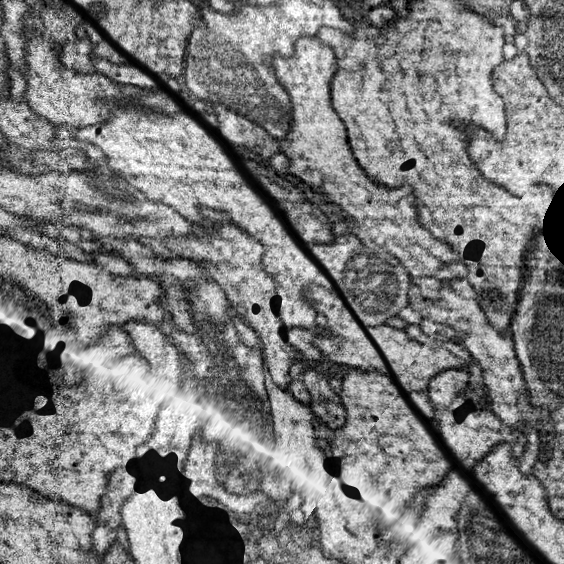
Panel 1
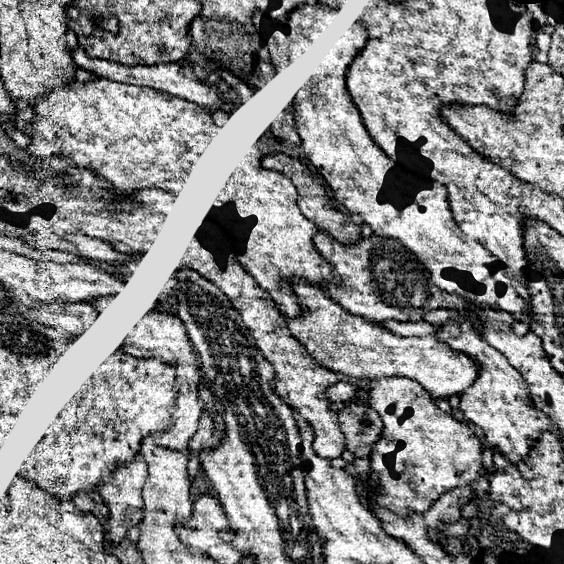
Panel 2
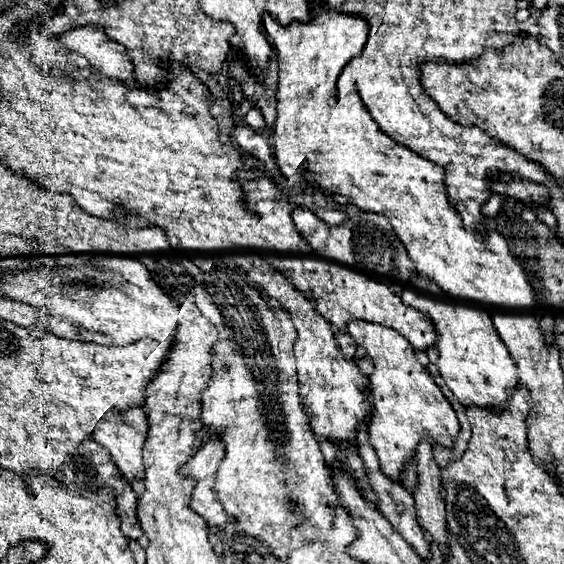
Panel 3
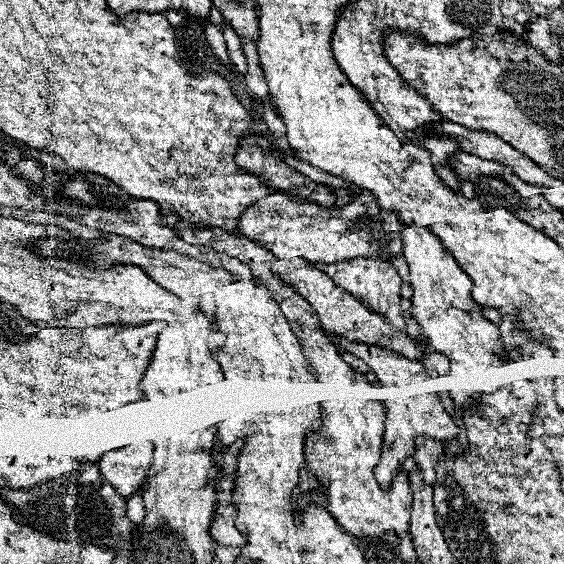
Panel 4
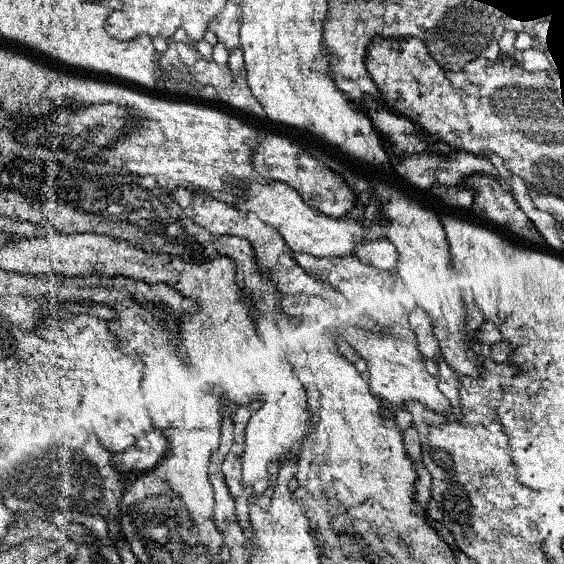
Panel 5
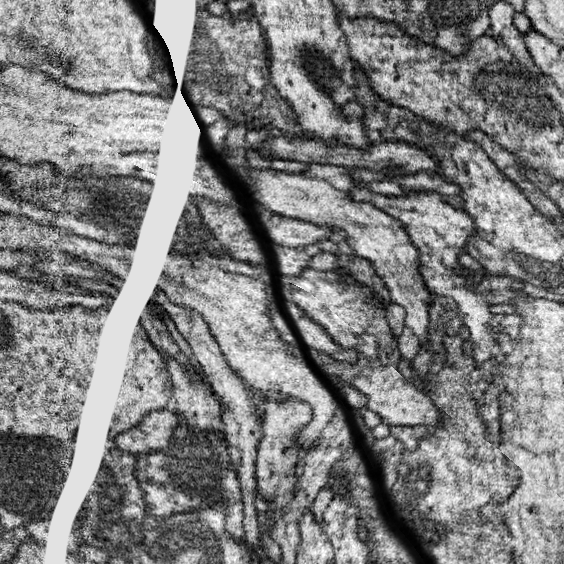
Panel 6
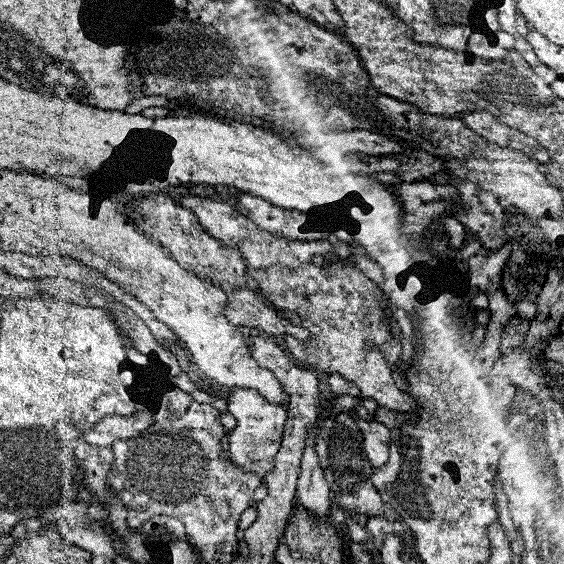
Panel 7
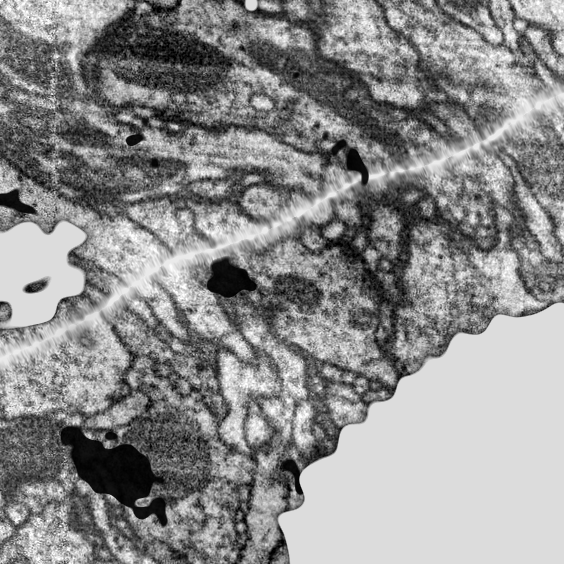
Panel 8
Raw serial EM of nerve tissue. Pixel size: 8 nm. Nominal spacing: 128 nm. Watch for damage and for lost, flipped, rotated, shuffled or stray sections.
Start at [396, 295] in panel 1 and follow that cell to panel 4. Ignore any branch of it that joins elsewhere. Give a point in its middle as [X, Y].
[303, 236]

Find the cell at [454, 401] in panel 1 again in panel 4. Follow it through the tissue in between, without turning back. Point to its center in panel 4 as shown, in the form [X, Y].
[440, 290]

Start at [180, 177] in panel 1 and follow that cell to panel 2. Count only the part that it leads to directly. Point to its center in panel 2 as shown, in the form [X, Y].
[142, 139]

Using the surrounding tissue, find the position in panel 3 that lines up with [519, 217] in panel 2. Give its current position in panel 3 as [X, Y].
[513, 207]

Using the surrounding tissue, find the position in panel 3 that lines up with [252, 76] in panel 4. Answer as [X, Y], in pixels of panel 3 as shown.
[255, 115]

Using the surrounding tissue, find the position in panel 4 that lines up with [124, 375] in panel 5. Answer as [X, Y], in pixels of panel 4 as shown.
[135, 353]

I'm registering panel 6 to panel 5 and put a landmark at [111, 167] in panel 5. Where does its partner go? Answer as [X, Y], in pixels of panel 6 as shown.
[120, 170]

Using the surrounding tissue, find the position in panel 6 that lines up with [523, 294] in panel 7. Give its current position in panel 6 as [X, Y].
[521, 299]

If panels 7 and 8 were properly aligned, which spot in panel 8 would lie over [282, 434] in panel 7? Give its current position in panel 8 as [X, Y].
[279, 419]

